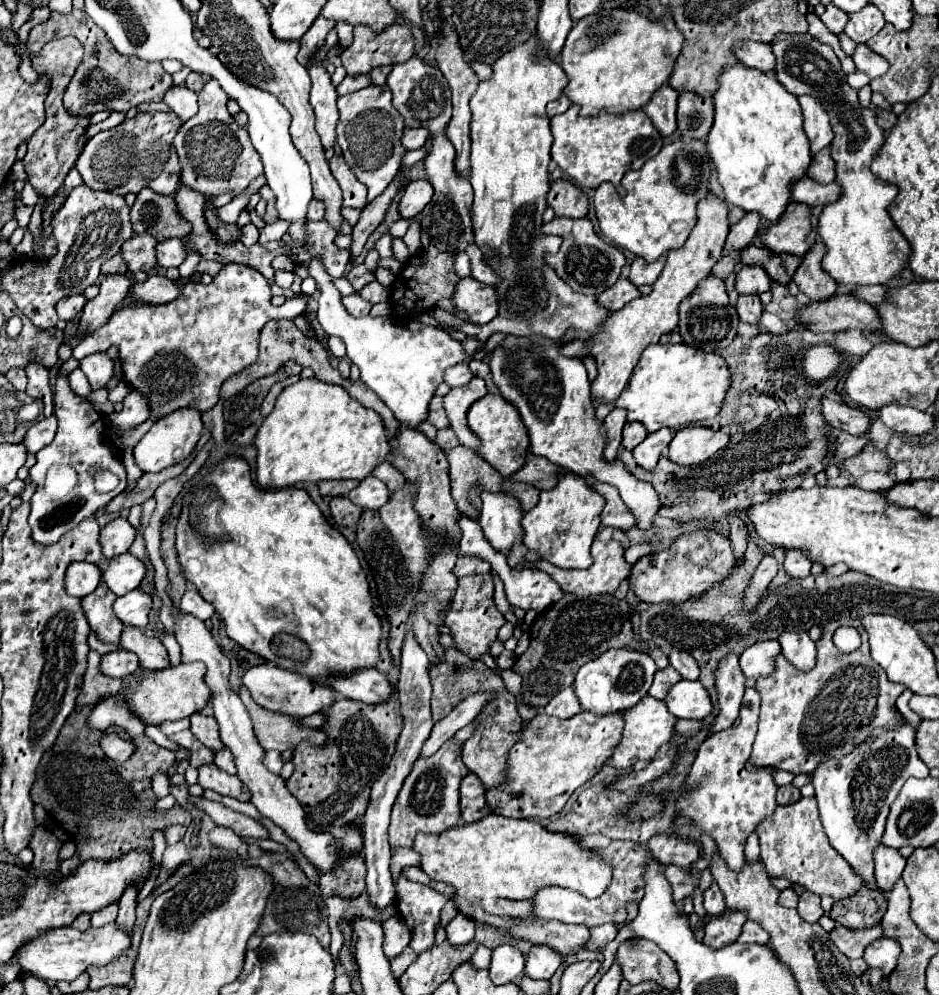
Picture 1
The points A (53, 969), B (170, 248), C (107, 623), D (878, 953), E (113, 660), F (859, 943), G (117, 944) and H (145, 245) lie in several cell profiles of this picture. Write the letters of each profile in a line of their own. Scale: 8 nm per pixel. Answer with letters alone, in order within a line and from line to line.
A G
B
C
D
E
F
H

